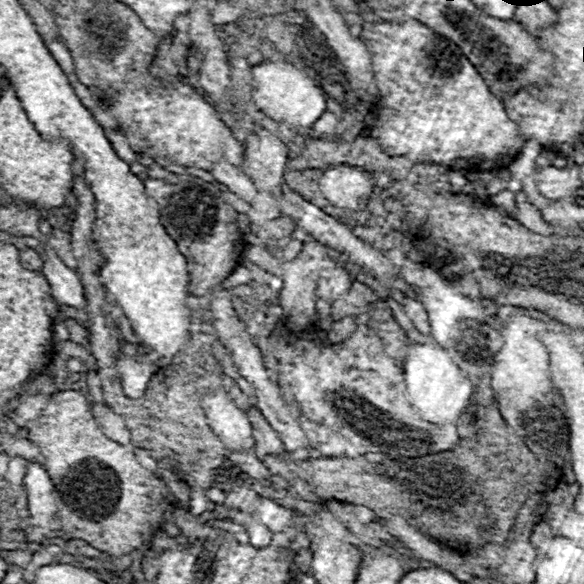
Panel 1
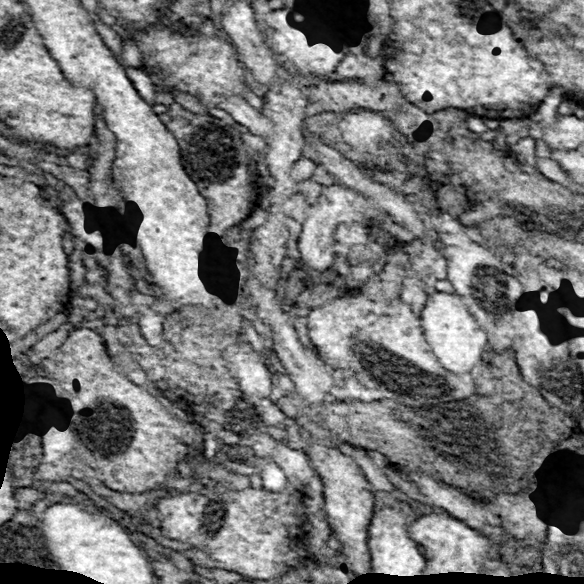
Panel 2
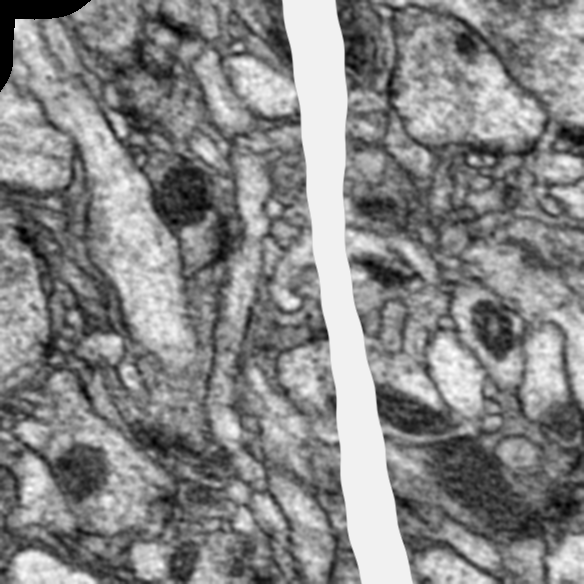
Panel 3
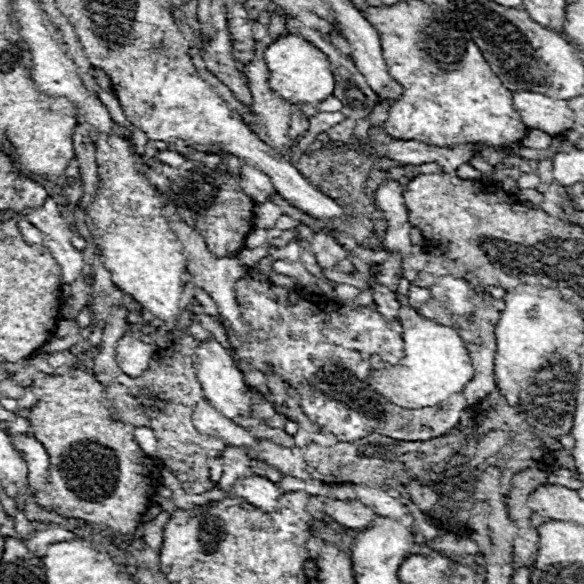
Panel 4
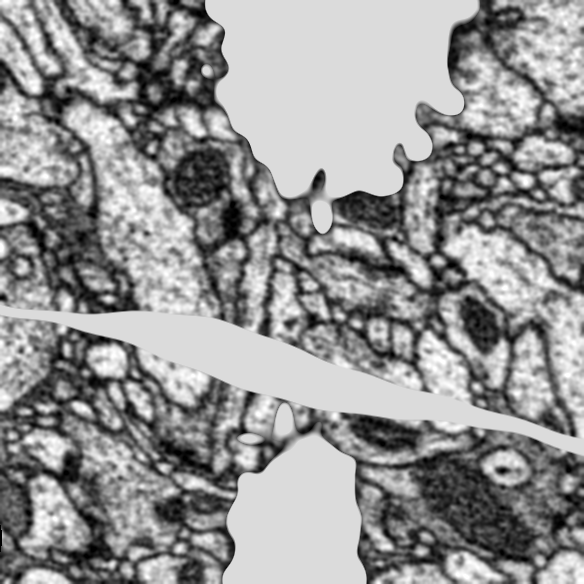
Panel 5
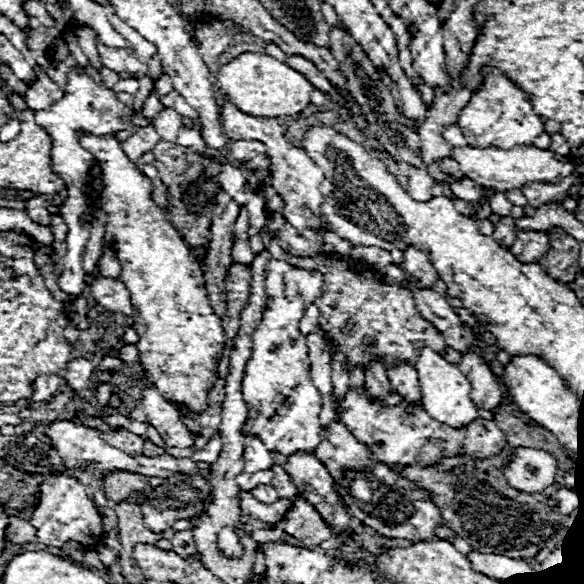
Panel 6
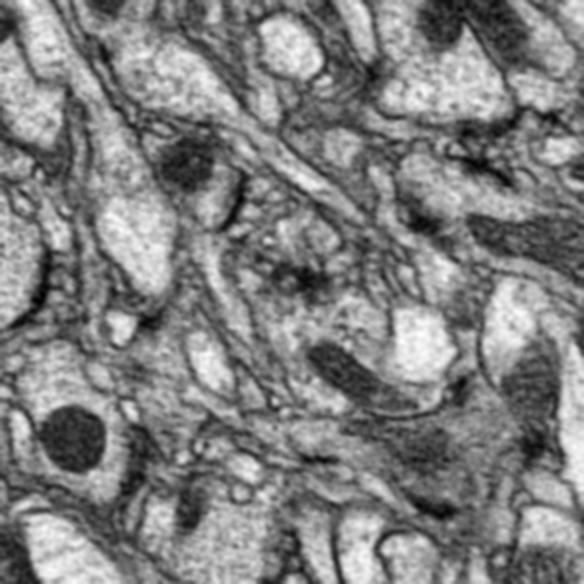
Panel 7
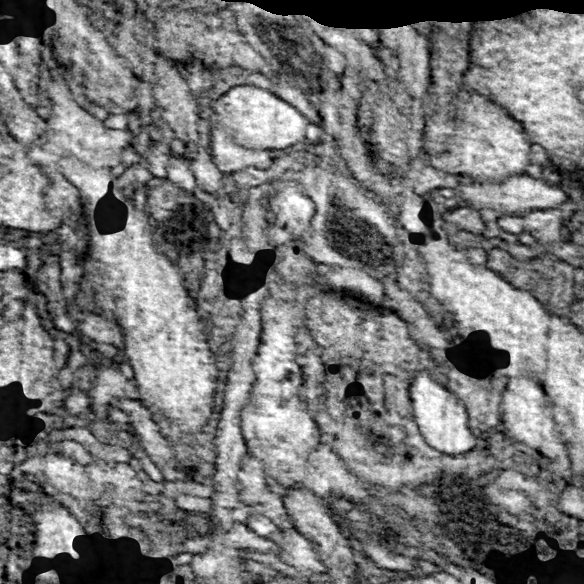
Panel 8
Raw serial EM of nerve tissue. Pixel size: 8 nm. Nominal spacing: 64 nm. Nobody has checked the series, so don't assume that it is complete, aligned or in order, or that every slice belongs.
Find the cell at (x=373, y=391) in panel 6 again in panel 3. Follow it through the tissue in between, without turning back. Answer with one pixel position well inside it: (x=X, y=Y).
(x=394, y=314)

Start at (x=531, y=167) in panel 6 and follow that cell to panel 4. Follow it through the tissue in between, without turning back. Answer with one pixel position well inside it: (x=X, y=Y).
(x=572, y=166)

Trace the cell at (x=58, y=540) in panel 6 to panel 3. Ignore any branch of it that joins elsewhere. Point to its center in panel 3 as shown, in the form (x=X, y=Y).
(x=39, y=500)

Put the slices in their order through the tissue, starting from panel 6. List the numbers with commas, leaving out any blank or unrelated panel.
6, 8, 5, 3, 2, 1, 7, 4

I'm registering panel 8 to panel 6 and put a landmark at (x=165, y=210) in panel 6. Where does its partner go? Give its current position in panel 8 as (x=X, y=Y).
(x=158, y=246)

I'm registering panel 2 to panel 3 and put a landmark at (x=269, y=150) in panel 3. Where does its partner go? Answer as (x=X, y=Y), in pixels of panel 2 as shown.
(x=303, y=108)

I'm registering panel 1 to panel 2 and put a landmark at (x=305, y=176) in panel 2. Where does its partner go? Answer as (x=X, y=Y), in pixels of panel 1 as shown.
(x=285, y=232)

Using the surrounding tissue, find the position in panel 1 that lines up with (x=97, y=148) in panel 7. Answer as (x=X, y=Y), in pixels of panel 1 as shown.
(x=102, y=198)

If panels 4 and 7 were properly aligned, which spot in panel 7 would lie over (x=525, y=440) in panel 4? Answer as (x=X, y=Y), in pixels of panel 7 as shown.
(x=508, y=420)

